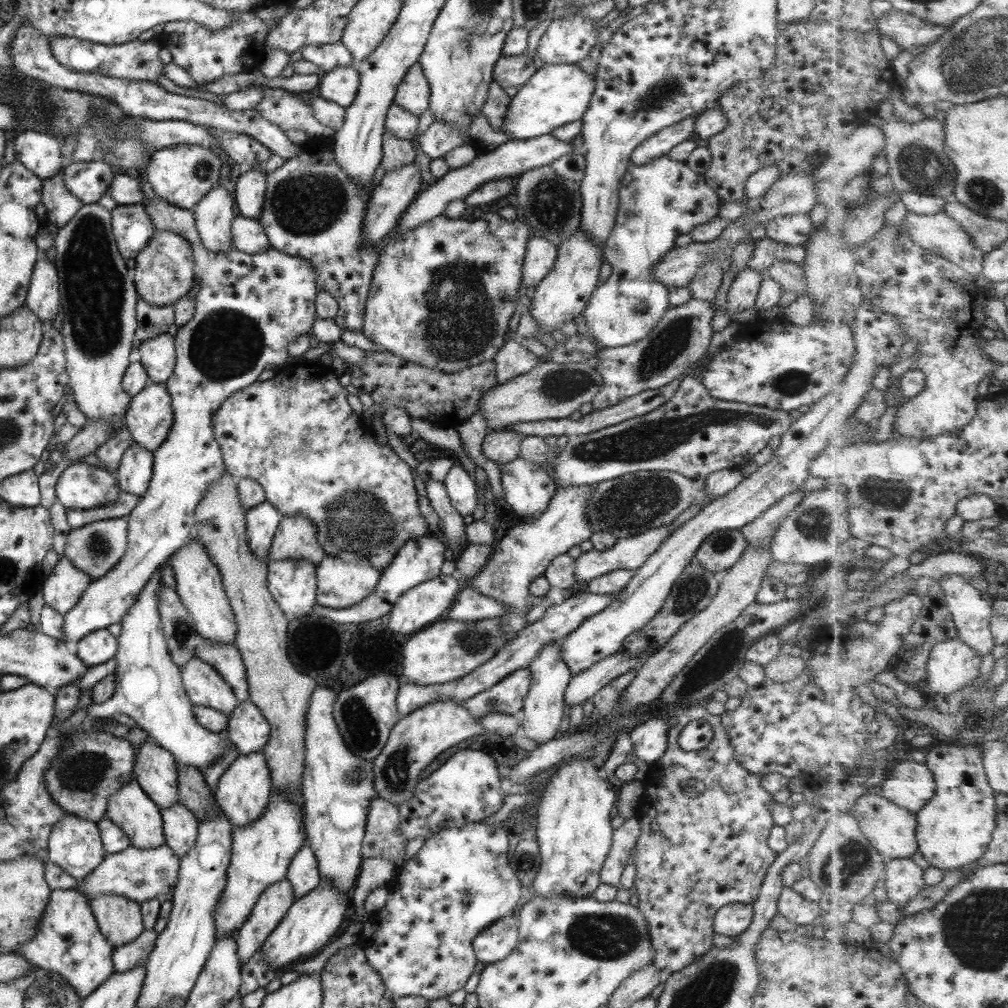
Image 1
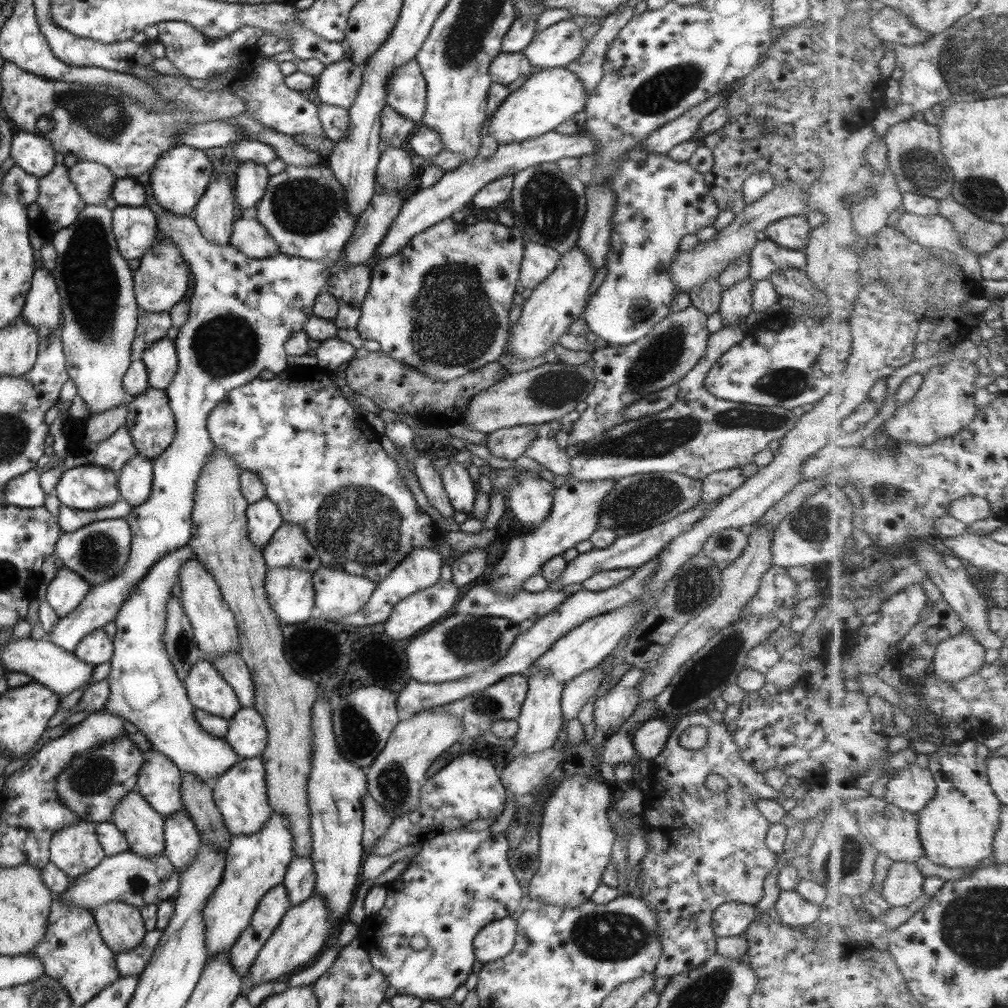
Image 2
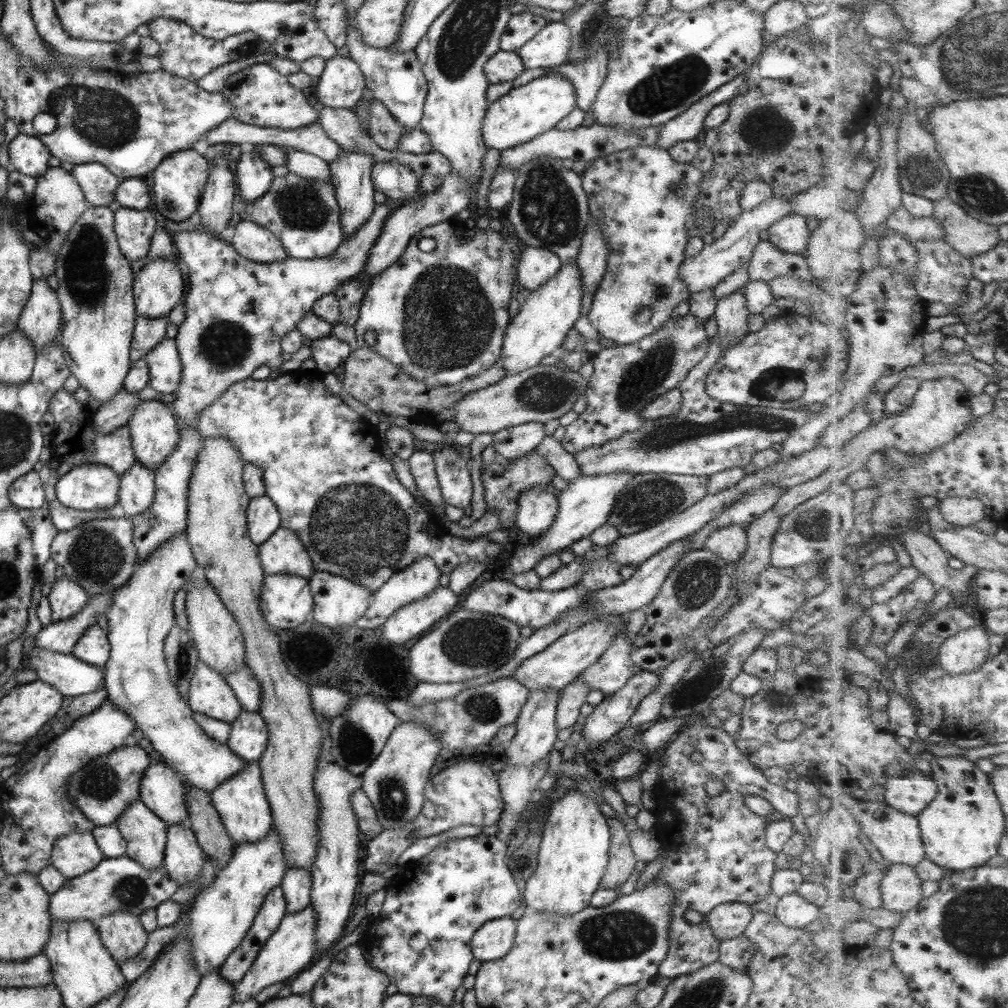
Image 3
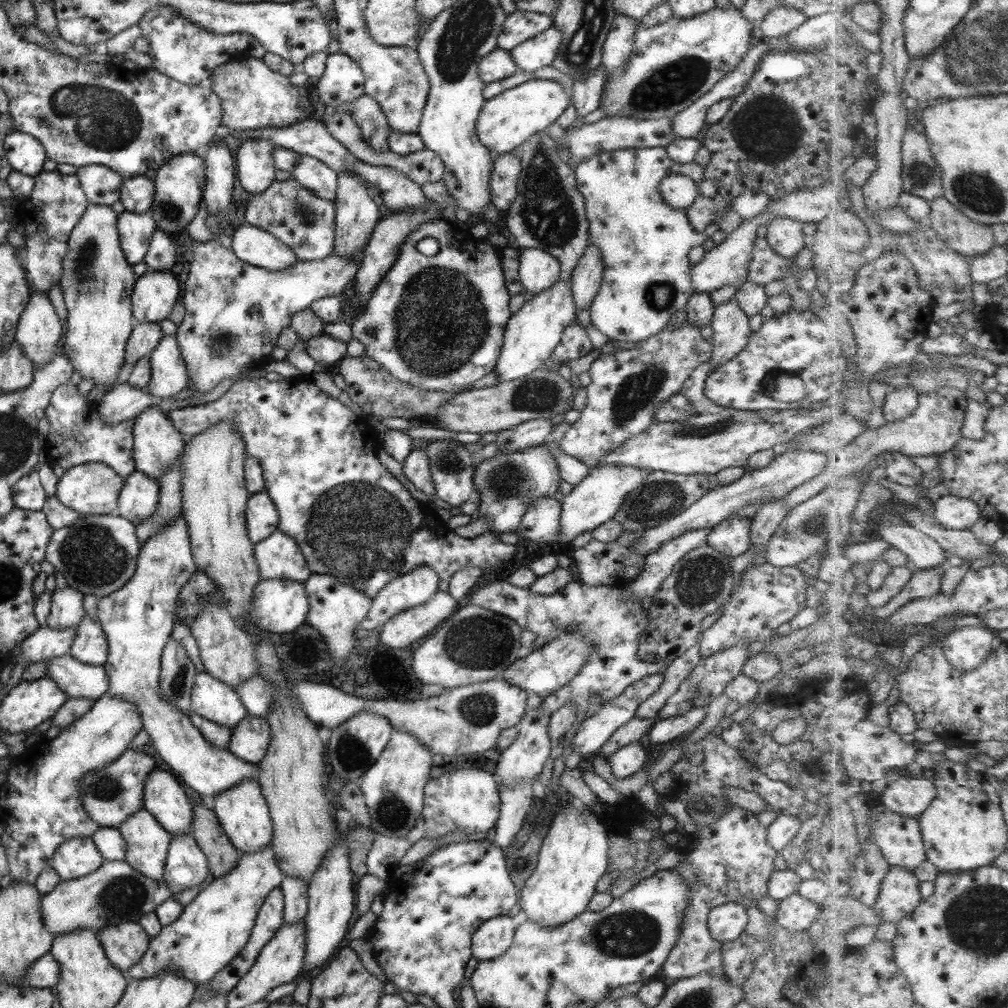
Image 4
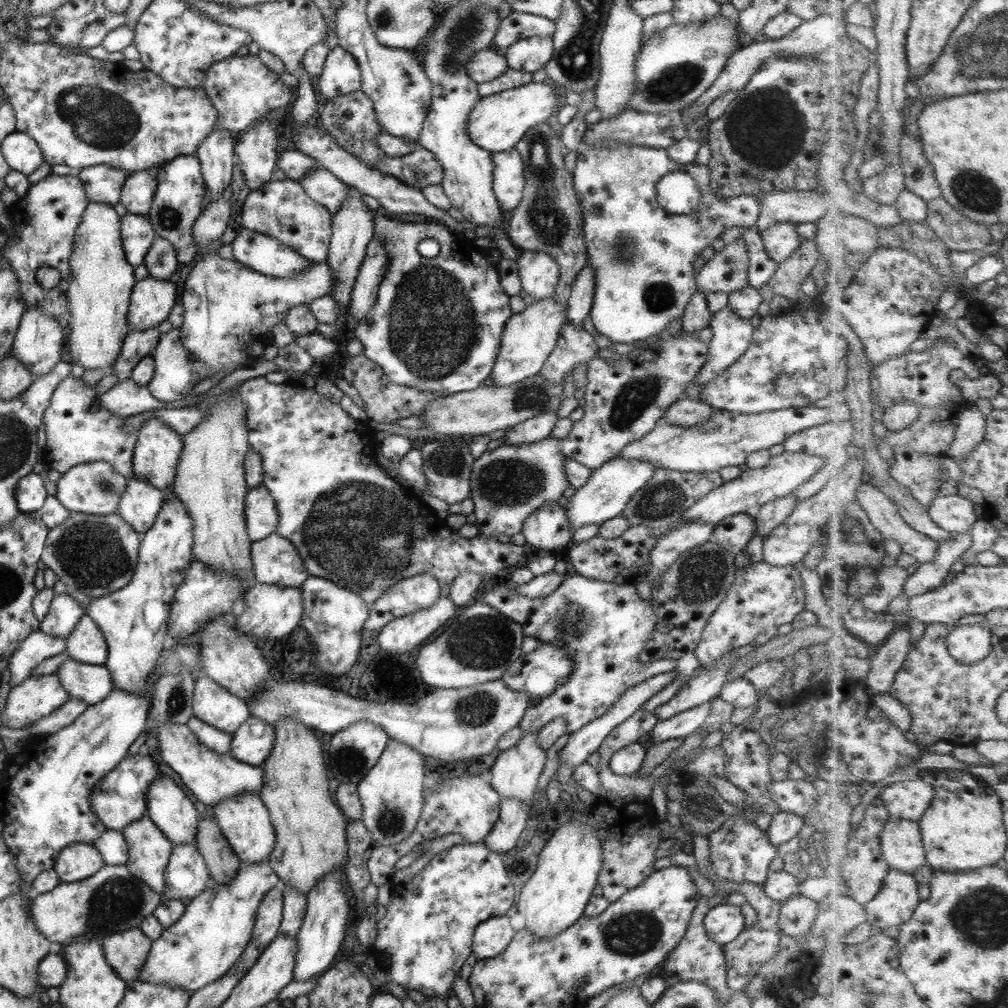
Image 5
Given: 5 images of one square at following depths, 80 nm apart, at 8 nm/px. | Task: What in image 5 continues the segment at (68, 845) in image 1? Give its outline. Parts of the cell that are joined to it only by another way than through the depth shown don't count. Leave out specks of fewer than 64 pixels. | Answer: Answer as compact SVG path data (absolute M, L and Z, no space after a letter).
M81 843L65 847L51 863L51 868L61 883L89 878L103 866L103 860L97 850L92 845Z

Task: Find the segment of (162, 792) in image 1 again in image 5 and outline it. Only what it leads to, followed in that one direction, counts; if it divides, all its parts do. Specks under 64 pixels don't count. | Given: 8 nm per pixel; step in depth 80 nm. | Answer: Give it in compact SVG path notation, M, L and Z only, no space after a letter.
M160 776L154 779L151 787L145 792L146 816L157 827L172 847L194 843L197 824L200 822L197 810L169 777Z

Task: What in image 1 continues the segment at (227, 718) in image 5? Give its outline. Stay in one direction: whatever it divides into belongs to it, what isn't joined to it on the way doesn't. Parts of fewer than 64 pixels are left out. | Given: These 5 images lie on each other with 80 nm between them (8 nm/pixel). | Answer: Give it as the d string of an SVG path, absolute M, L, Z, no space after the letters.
M195 657L184 664L180 679L192 705L208 706L221 714L229 715L239 703L231 687L215 669Z

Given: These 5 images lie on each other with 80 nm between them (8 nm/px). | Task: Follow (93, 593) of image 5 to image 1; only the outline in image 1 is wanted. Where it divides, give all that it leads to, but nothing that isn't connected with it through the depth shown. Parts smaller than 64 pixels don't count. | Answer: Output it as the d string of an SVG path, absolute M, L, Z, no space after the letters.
M121 518L101 519L90 522L67 534L63 555L73 566L85 573L91 581L109 573L125 554L127 546L127 523Z

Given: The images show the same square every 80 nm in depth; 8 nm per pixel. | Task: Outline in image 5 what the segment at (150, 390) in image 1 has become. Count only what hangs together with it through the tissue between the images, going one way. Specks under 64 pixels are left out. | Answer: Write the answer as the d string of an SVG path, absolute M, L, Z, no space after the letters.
M147 418L137 432L132 454L132 477L143 479L163 492L174 481L177 463L182 454L182 437L177 435L158 418Z

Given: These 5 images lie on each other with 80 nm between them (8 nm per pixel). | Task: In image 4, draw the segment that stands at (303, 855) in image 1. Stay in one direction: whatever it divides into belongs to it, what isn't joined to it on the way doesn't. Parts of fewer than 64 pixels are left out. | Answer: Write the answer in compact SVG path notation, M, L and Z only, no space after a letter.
M285 875L278 887L283 899L282 925L293 925L303 921L307 912L307 880Z

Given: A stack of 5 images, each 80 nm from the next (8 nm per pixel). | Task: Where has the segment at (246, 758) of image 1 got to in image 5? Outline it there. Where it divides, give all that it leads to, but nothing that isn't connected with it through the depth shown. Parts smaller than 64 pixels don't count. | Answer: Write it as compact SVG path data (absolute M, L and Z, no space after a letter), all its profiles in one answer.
M249 793L249 795L239 795L239 797L233 797L233 799L225 799L217 805L213 805L211 809L215 825L217 825L227 845L241 863L259 863L269 859L275 843L275 833L267 809L261 803L259 795Z

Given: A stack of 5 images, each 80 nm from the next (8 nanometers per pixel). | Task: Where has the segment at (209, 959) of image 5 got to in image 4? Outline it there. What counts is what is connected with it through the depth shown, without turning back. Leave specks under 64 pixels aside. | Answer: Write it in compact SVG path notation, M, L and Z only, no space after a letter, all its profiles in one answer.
M270 845L255 853L240 854L233 870L204 885L196 897L183 907L177 920L163 926L157 936L150 939L141 960L124 976L127 980L137 981L172 970L197 986L208 983L245 946L259 907L267 893L280 885L283 877L285 874L278 870Z

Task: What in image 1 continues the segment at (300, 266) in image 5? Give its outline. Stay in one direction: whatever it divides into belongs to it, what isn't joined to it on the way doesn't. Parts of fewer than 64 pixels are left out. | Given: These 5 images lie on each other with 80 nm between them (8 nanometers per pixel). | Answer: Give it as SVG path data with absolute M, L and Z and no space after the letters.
M238 215L231 225L232 248L245 254L265 252L270 244L258 220Z

